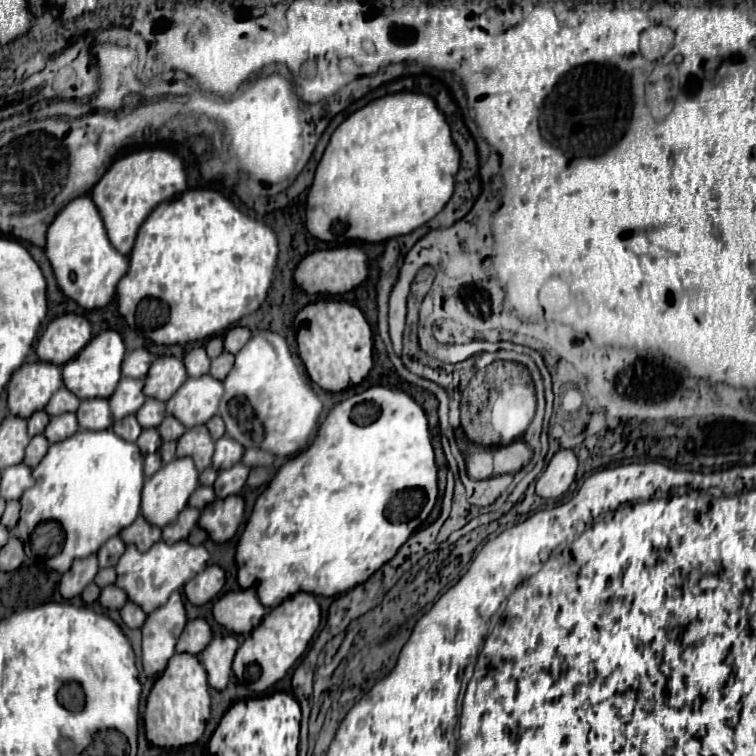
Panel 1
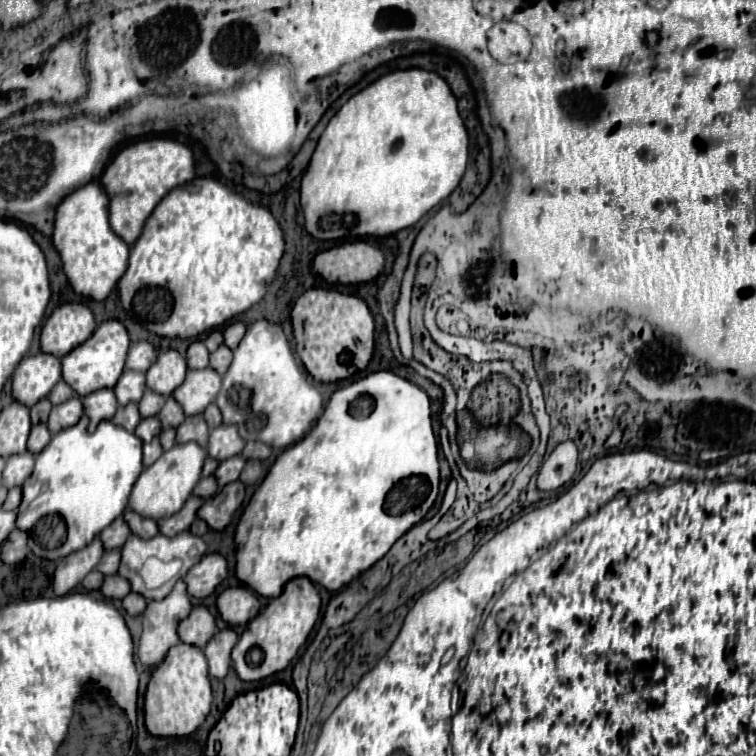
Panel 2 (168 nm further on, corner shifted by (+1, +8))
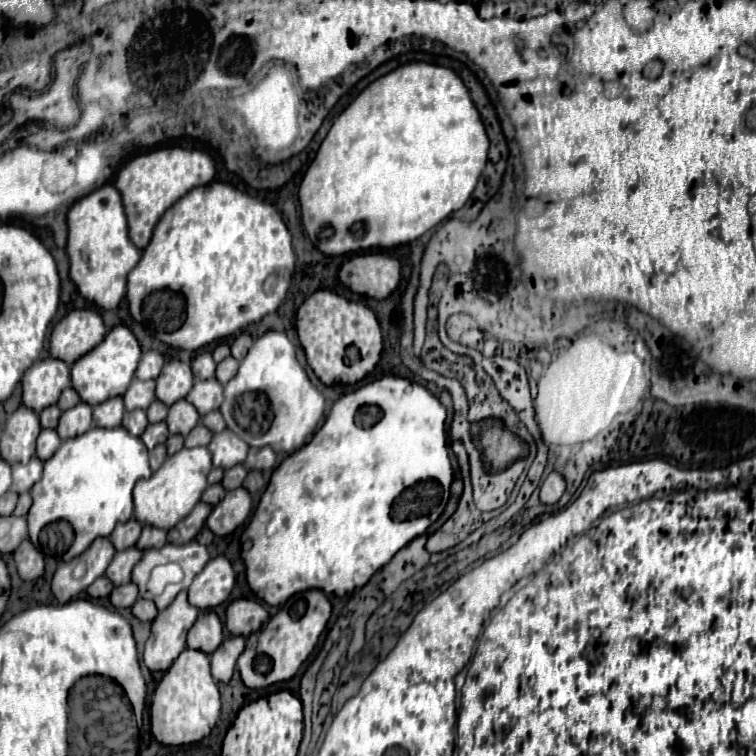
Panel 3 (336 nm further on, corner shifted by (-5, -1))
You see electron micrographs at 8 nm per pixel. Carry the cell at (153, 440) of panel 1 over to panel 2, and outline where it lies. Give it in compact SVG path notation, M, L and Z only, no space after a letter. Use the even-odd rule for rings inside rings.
M156 417L142 419L142 421L138 423L138 427L136 427L136 435L138 435L144 443L152 441L152 437L156 437L158 433L160 433L160 421L158 421Z

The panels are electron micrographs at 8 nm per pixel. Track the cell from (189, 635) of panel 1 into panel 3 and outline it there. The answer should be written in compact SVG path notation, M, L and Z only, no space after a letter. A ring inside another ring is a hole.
M204 612L188 632L188 648L212 654L222 644L222 622L216 612Z

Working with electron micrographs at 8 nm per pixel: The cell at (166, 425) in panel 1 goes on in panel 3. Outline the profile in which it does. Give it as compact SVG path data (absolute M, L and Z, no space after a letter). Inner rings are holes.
M178 400L176 404L170 406L168 418L166 418L170 434L186 436L198 422L200 422L200 414L198 414L198 410L190 402Z

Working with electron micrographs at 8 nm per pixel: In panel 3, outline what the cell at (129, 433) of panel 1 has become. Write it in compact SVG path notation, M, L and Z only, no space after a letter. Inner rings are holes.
M144 410L126 412L126 414L124 414L124 420L122 420L122 426L124 426L132 436L142 436L142 432L144 432L146 426L148 426L146 412L144 412Z

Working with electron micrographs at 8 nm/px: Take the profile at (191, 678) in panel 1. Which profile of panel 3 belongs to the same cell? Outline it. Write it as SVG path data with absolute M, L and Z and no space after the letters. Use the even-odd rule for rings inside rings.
M186 648L156 686L150 704L152 734L160 744L180 746L200 742L216 726L220 718L220 692L210 674L208 654Z

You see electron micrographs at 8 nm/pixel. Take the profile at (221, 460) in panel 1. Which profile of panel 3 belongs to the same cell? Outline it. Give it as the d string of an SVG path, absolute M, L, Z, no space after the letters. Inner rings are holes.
M224 428L224 432L218 432L212 436L208 450L212 452L214 466L230 470L232 466L242 464L246 460L248 444L244 440L240 440L232 430Z

